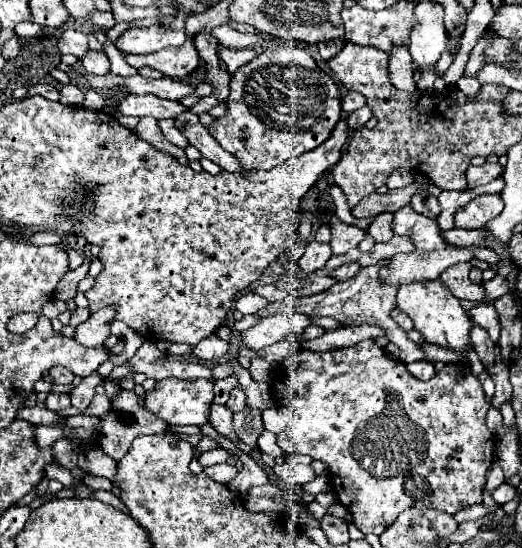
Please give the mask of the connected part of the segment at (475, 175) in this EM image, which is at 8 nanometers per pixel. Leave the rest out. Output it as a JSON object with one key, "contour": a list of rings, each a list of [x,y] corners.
{"contour":[[[485,163],[481,167],[469,167],[467,169],[467,185],[473,189],[473,187],[479,187],[479,185],[487,185],[489,181],[497,179],[503,175],[503,167],[499,163]]]}

